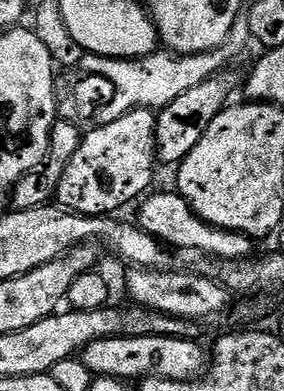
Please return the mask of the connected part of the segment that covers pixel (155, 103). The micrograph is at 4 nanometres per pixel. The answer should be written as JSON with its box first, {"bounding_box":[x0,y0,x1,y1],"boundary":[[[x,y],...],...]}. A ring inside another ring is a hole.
{"bounding_box":[82,30,249,125],"boundary":[[[245,30],[233,32],[231,42],[226,42],[214,50],[202,54],[177,56],[162,51],[153,52],[142,59],[112,59],[102,58],[100,55],[85,54],[82,58],[82,71],[85,74],[106,77],[115,87],[114,97],[108,107],[104,107],[96,115],[98,125],[112,124],[120,116],[137,109],[159,111],[168,104],[172,104],[176,97],[186,93],[188,89],[200,85],[202,81],[212,75],[223,72],[234,56],[242,49],[242,45],[249,42],[249,35]]]}

